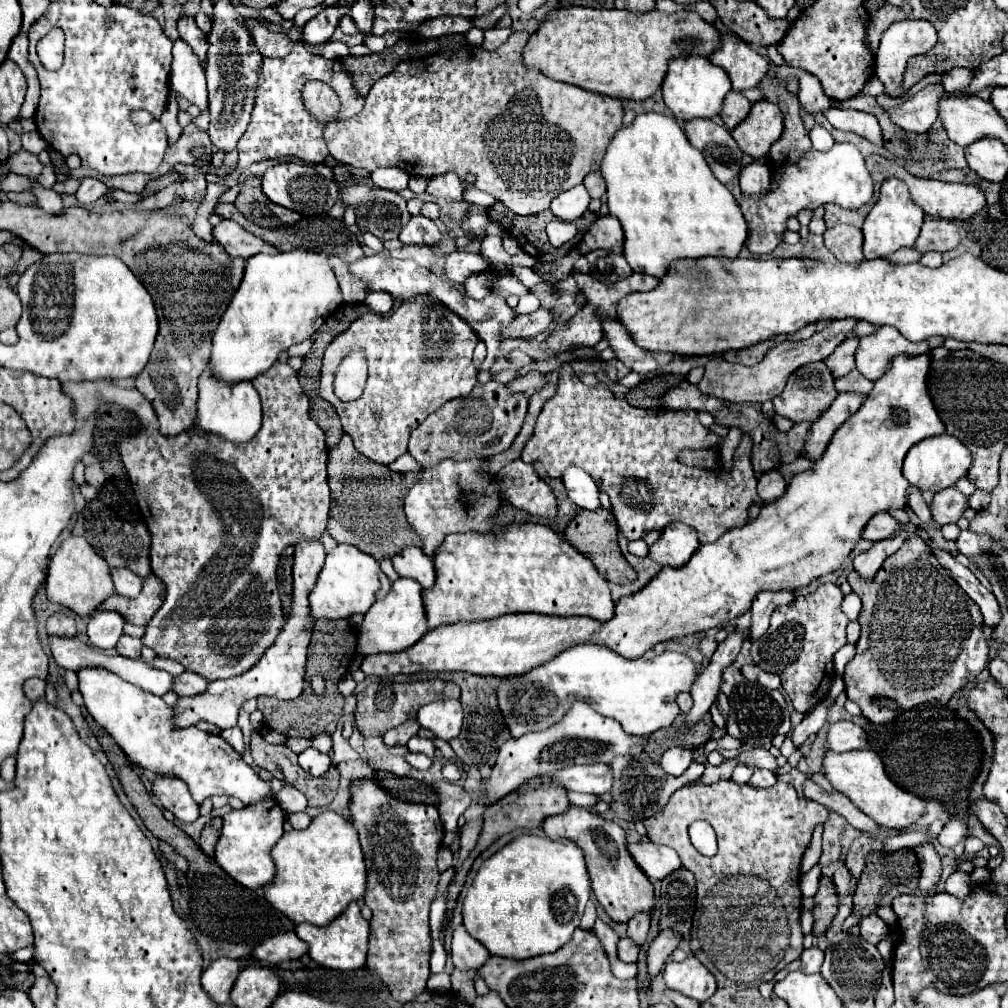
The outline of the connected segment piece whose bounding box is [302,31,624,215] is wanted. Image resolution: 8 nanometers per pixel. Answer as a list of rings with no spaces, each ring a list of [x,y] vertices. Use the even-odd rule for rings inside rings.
[[[514,31],[496,51],[464,45],[456,51],[440,51],[402,61],[392,75],[374,83],[366,95],[364,109],[350,119],[338,119],[339,99],[326,83],[308,81],[302,101],[310,115],[324,121],[330,155],[346,167],[366,169],[368,173],[376,171],[376,167],[398,167],[408,171],[410,177],[426,179],[456,173],[462,189],[476,187],[502,201],[516,215],[534,215],[548,209],[556,195],[580,185],[590,171],[598,171],[606,145],[622,125],[624,109],[620,99],[604,97],[570,83],[566,85],[546,77],[538,69],[528,69],[522,63],[522,49],[530,35],[528,31]],[[540,113],[548,123],[540,123]],[[468,175],[474,175],[474,183],[466,181]]]

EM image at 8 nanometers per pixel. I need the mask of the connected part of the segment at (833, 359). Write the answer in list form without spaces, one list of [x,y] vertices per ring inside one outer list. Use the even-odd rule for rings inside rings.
[[[850,337],[846,339],[844,343],[840,343],[836,347],[836,351],[824,361],[826,367],[832,371],[834,379],[838,377],[844,377],[846,373],[850,373],[856,365],[856,359],[854,359],[854,353],[856,353],[856,345],[858,345],[858,337]]]

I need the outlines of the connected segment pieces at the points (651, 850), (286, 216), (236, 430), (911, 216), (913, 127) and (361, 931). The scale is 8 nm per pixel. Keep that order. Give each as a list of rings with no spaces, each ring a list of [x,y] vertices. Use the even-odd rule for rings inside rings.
[[[640,841],[636,845],[628,845],[628,851],[650,879],[664,879],[672,871],[682,869],[680,857],[676,855],[676,851],[672,851],[672,847],[656,845],[652,841]]]
[[[248,179],[244,189],[238,193],[236,209],[246,215],[250,223],[256,223],[258,227],[282,227],[282,225],[294,225],[302,217],[294,211],[288,211],[276,203],[272,203],[260,187],[258,179]]]
[[[206,369],[200,375],[200,395],[196,403],[196,415],[198,415],[198,427],[206,433],[220,435],[222,439],[244,445],[250,443],[262,425],[262,409],[260,409],[260,397],[250,381],[242,381],[236,385],[224,385],[212,379],[212,371]]]
[[[886,179],[880,187],[880,199],[868,213],[864,227],[861,228],[864,259],[886,257],[898,251],[900,247],[914,247],[922,229],[922,221],[924,221],[924,211],[912,203],[906,183],[900,179]]]
[[[942,83],[926,85],[924,89],[920,89],[916,95],[912,95],[902,105],[886,109],[886,111],[892,119],[892,123],[902,127],[904,131],[924,133],[936,121],[936,103],[940,101],[942,93],[944,93]]]
[[[350,903],[348,909],[326,927],[302,923],[302,925],[296,925],[294,933],[308,945],[308,955],[322,967],[336,969],[342,973],[352,973],[352,971],[358,971],[360,967],[364,967],[364,963],[366,963],[368,921],[360,915],[358,903]]]

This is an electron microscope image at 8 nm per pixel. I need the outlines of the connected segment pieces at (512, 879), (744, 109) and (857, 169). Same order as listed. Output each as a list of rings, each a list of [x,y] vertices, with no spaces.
[[[518,835],[480,865],[464,897],[462,919],[490,955],[530,959],[554,953],[572,939],[588,899],[590,877],[582,851],[572,841]]]
[[[730,91],[724,99],[724,111],[720,113],[724,125],[728,129],[734,129],[738,123],[742,123],[752,109],[752,103],[738,91]]]
[[[836,143],[830,151],[808,151],[798,165],[788,165],[784,173],[772,177],[770,191],[760,197],[742,197],[740,207],[750,225],[750,237],[746,241],[752,253],[770,253],[786,231],[786,219],[794,217],[800,209],[814,209],[822,203],[834,203],[850,211],[860,209],[874,197],[874,183],[866,169],[864,157],[852,143]]]

